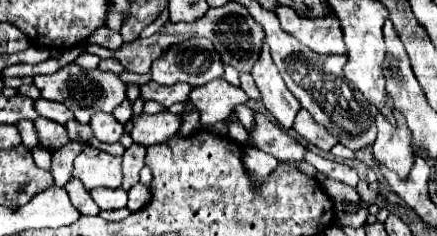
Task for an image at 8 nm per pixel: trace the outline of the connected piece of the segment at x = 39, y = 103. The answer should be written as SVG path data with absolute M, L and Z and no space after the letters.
M37 98L35 100L35 110L39 112L39 116L49 118L49 120L59 122L59 124L65 124L67 120L73 118L73 114L69 112L69 108L65 104L51 102L51 100L43 100L43 98Z

